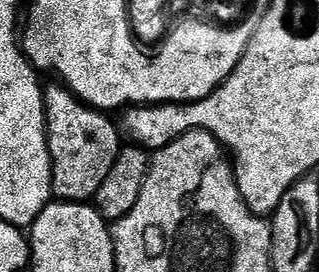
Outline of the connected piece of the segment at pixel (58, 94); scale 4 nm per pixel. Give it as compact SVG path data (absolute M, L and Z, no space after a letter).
M61 83L46 84L46 141L50 151L50 187L53 195L62 202L93 201L100 182L104 182L112 162L116 162L124 141L118 137L118 128L107 113L83 104L69 88Z

